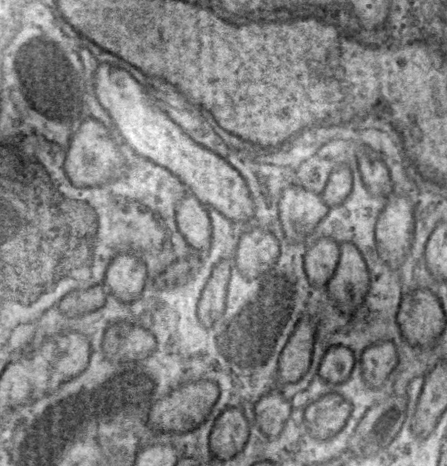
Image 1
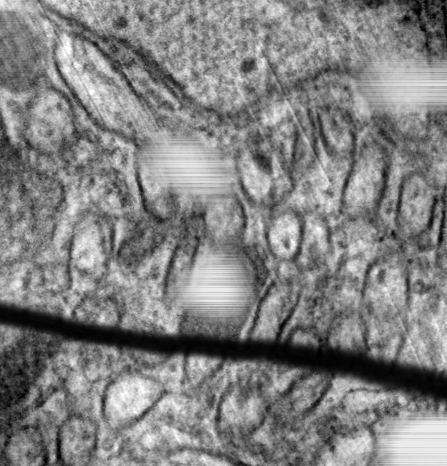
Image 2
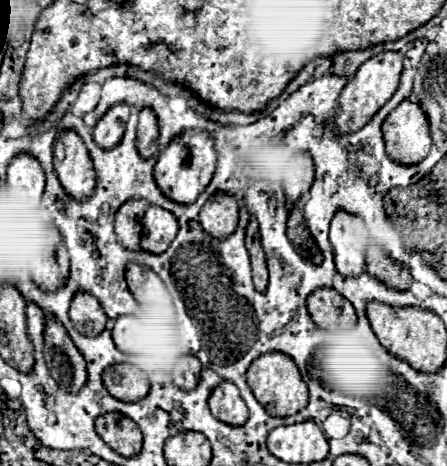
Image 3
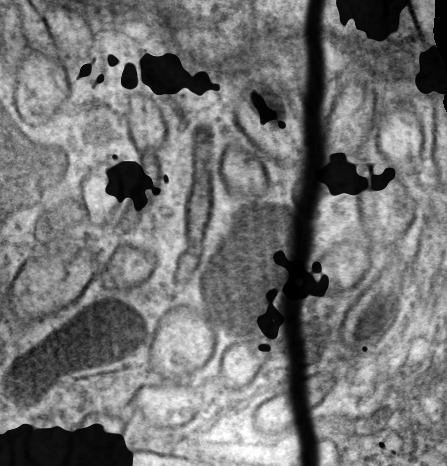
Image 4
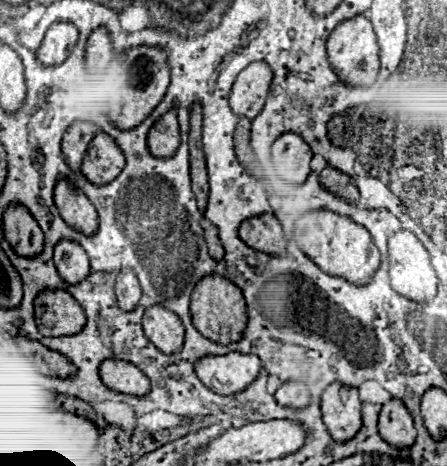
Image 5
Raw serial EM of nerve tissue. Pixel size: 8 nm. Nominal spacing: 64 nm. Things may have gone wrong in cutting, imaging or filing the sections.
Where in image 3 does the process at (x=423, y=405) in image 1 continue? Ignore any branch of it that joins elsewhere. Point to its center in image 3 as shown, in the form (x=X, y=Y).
(x=6, y=310)

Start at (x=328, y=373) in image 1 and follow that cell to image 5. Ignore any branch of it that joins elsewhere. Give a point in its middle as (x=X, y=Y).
(x=72, y=263)

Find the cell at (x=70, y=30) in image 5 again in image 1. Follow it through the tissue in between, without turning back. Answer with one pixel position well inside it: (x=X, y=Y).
(x=375, y=175)

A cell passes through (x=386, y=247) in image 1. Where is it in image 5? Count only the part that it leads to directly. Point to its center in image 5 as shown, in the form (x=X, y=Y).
(x=3, y=69)

